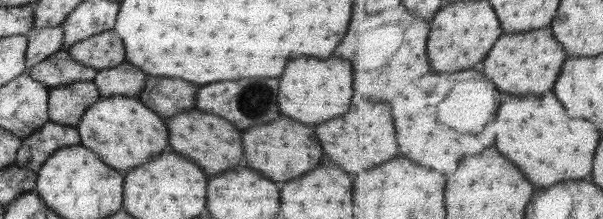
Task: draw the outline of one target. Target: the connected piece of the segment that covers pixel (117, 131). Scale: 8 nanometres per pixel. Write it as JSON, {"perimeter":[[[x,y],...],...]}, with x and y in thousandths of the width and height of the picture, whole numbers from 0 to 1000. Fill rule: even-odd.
{"perimeter":[[[184,434],[166,447],[136,521],[126,594],[133,662],[156,699],[171,749],[196,763],[192,781],[199,790],[209,790],[209,763],[239,753],[275,671],[275,580],[269,543],[226,443]]]}

